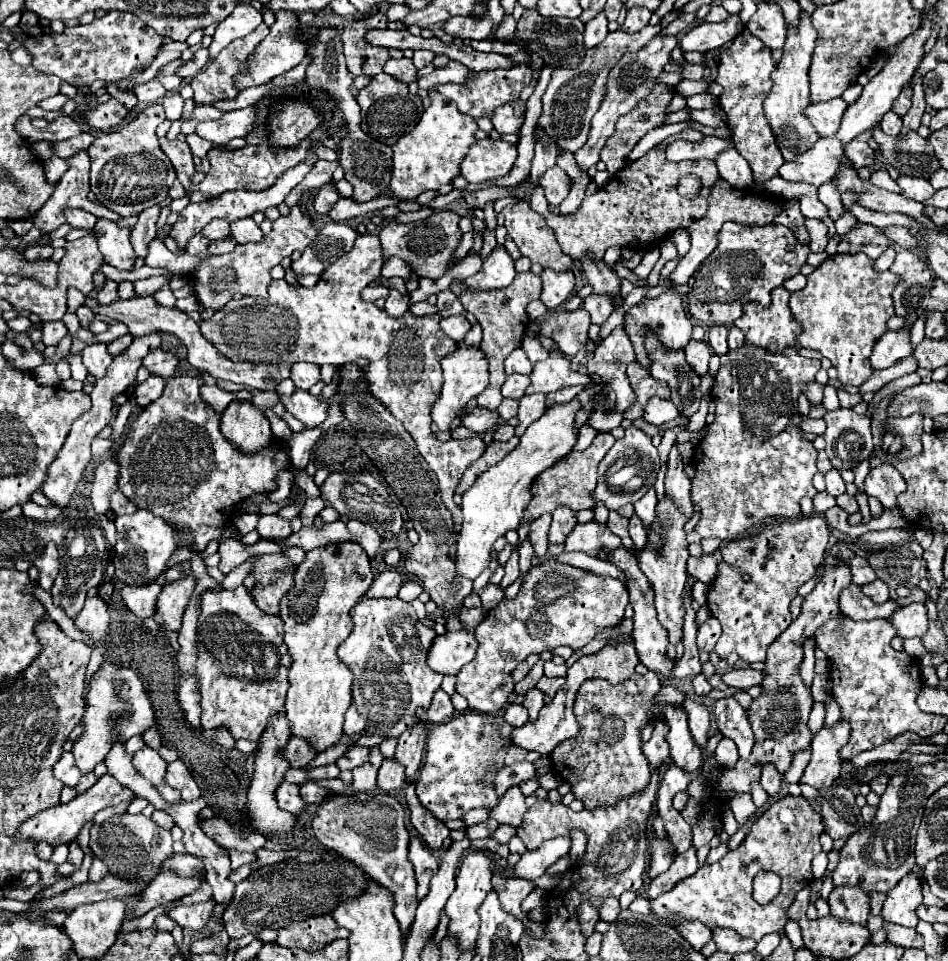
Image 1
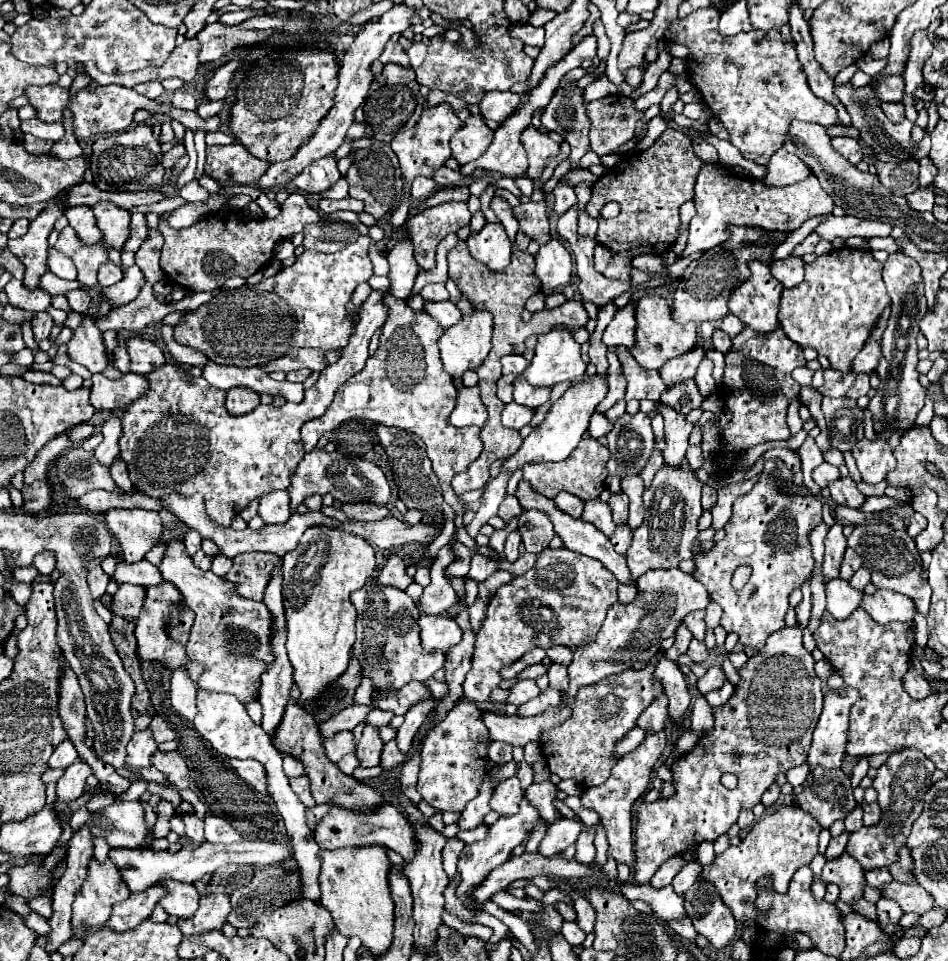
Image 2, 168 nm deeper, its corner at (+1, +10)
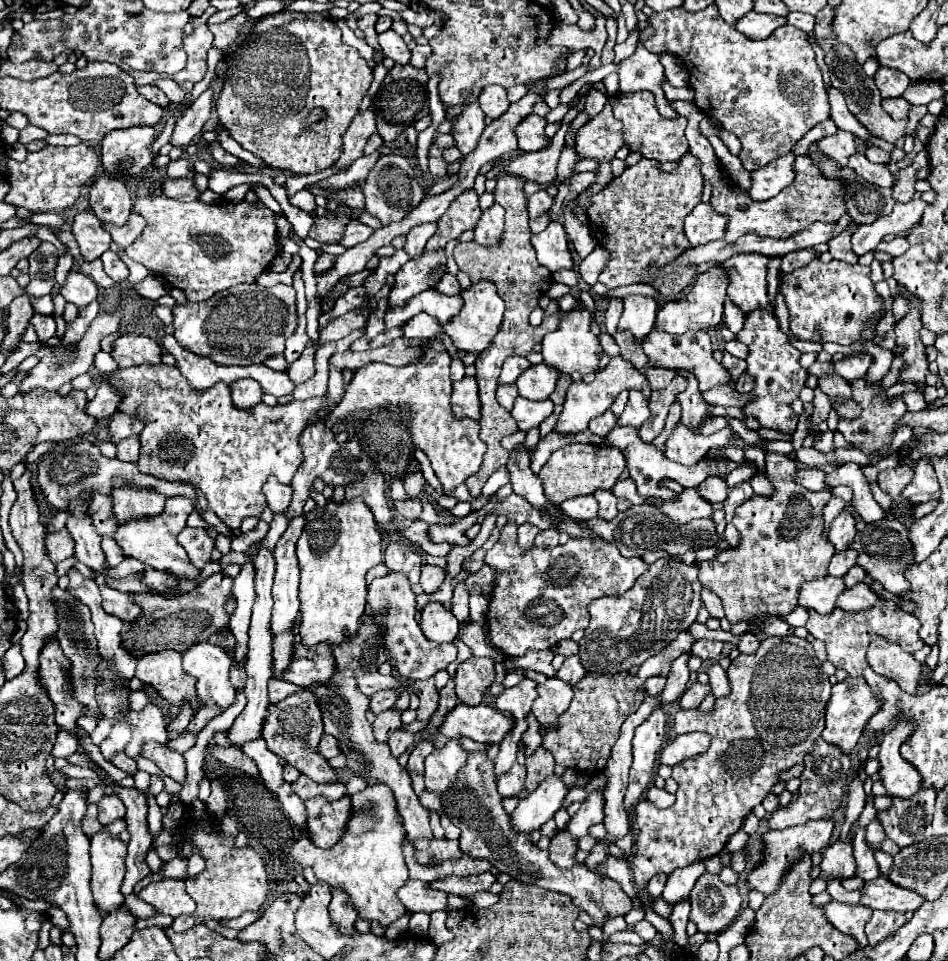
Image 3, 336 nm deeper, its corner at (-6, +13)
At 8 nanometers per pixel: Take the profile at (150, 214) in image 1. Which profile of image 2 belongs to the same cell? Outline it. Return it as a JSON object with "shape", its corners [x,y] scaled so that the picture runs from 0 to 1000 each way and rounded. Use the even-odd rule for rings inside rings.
{"shape":[[[148,221],[139,223],[139,231],[137,231],[137,246],[131,252],[129,260],[131,262],[146,262],[148,254],[156,248],[156,237],[154,237],[154,225]]]}

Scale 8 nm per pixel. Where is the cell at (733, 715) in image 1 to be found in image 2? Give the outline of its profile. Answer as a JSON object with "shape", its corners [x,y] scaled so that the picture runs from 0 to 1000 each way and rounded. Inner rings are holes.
{"shape":[[[766,708],[766,710],[762,712],[762,716],[747,720],[747,722],[745,722],[745,728],[747,728],[749,735],[759,735],[759,733],[766,733],[766,730],[768,730],[768,726],[772,724],[772,720],[774,720],[774,714]]]}

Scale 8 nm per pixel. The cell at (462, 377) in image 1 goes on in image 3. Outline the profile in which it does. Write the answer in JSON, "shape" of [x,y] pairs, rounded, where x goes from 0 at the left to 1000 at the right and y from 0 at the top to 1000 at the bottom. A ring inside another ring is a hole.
{"shape":[[[505,292],[501,297],[497,297],[491,305],[488,305],[488,322],[484,324],[482,330],[478,330],[474,336],[467,338],[467,344],[476,351],[478,359],[488,365],[488,367],[501,367],[501,369],[507,369],[520,355],[526,338],[528,338],[528,332],[531,332],[531,326],[533,326],[533,317],[531,317],[531,311],[524,307],[524,301],[518,292]]]}

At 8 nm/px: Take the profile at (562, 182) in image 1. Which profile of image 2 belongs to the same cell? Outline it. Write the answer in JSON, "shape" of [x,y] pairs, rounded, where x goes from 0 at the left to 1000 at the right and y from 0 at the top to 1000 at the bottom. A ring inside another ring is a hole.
{"shape":[[[561,129],[549,139],[549,148],[557,158],[557,185],[561,185],[565,191],[572,191],[572,177],[578,166],[584,166],[591,160],[591,152],[576,139],[565,135]]]}

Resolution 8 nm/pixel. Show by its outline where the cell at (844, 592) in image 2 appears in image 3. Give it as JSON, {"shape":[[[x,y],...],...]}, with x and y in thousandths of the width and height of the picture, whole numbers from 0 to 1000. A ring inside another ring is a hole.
{"shape":[[[868,600],[845,609],[843,615],[843,630],[851,634],[860,634],[864,638],[877,638],[881,636],[881,625],[885,617],[889,617],[891,609],[887,600]]]}

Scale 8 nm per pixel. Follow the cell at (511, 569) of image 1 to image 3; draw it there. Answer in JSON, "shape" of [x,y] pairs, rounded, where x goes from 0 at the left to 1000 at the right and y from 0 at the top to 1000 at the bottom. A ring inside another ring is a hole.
{"shape":[[[556,544],[547,546],[547,559],[545,559],[547,569],[550,569],[550,571],[560,571],[566,553],[569,553],[569,550],[566,550],[564,546],[556,546]]]}

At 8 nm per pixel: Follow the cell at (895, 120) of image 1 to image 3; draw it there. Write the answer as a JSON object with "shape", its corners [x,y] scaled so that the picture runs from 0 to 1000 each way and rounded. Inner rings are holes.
{"shape":[[[948,101],[948,103],[931,103],[931,113],[942,122],[942,124],[957,124],[957,118],[961,113],[961,109]]]}

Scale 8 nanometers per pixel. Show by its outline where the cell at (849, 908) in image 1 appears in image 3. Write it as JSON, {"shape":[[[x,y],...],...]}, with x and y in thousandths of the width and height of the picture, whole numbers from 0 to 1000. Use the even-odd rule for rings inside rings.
{"shape":[[[889,875],[877,877],[870,883],[868,896],[866,896],[864,902],[866,902],[866,906],[872,915],[902,913],[904,898],[902,898],[902,892],[900,892],[900,881],[896,877],[889,877]]]}

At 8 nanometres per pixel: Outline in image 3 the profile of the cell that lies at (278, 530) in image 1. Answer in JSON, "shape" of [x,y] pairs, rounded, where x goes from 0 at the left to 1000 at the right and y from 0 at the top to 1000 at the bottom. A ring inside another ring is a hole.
{"shape":[[[284,496],[277,505],[277,513],[282,517],[282,525],[288,534],[301,534],[307,523],[307,507],[294,503],[290,496]]]}

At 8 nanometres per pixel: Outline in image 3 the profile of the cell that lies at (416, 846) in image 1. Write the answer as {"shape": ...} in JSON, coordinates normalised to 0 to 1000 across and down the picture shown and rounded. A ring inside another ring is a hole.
{"shape":[[[341,829],[322,834],[324,838],[324,867],[328,875],[339,883],[349,883],[370,852],[370,829],[358,834],[343,834]]]}

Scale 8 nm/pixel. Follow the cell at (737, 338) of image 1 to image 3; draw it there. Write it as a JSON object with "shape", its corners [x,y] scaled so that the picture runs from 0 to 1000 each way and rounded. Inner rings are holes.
{"shape":[[[767,311],[765,313],[765,330],[763,330],[763,336],[767,338],[767,342],[777,349],[780,342],[784,342],[784,334],[786,334],[786,326],[780,324],[771,311]]]}

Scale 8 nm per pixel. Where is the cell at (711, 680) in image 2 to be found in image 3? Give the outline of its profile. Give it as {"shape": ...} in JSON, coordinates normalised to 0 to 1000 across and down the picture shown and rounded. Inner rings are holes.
{"shape":[[[733,709],[733,711],[723,719],[723,723],[718,725],[718,738],[735,736],[748,721],[750,721],[750,713],[746,713],[746,711],[735,711],[735,709]]]}

